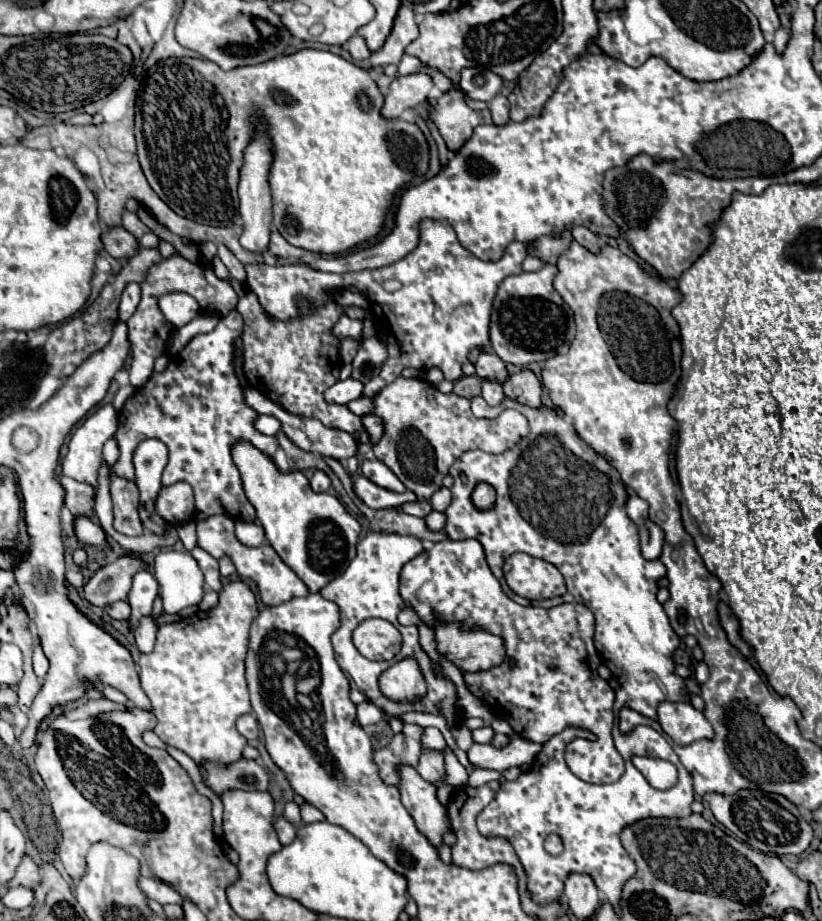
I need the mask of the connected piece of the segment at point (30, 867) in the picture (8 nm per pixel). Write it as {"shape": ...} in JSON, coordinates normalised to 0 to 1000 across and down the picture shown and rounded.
{"shape":[[[28,928],[21,946],[18,946],[18,952],[9,959],[11,963],[33,963],[33,965],[45,965],[50,961],[50,941],[35,931],[35,928]]]}

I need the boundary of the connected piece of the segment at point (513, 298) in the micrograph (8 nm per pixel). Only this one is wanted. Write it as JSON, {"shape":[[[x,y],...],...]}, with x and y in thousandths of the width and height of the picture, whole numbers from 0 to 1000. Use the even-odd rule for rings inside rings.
{"shape":[[[663,288],[656,294],[648,296],[634,296],[634,299],[624,299],[617,301],[609,309],[607,316],[602,320],[600,327],[600,336],[597,336],[597,357],[595,357],[595,370],[597,370],[597,379],[614,392],[614,394],[624,394],[631,398],[639,398],[648,392],[665,392],[668,388],[678,385],[678,383],[687,383],[700,366],[700,351],[697,351],[697,338],[692,336],[692,331],[687,331],[687,327],[682,325],[682,320],[675,316],[673,312],[673,301],[678,299],[678,290],[675,288]]]}

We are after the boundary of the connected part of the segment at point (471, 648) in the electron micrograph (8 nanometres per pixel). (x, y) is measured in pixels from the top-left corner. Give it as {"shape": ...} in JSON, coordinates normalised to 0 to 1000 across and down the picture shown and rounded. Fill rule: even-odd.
{"shape":[[[563,674],[532,676],[532,679],[527,679],[527,687],[529,687],[529,698],[532,698],[534,716],[551,720],[561,731],[595,729],[595,726],[609,722],[617,716],[612,692],[600,689],[600,687],[595,687],[590,683],[578,683],[578,681],[568,683]]]}

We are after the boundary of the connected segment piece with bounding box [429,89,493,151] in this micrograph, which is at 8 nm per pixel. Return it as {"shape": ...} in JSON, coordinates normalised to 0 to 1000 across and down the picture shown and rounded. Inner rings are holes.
{"shape":[[[546,97],[536,105],[522,112],[522,129],[532,136],[544,162],[556,164],[573,149],[575,140],[588,134],[600,134],[597,125],[590,127],[590,119],[579,121],[567,113],[558,97]]]}

